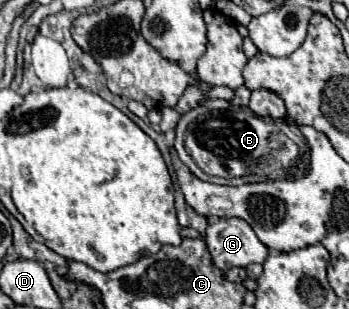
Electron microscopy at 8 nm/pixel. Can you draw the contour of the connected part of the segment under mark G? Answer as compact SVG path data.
M237 218L209 220L205 244L211 252L213 264L221 270L229 270L233 266L245 268L253 262L265 262L267 258L267 248L259 242L251 226Z

